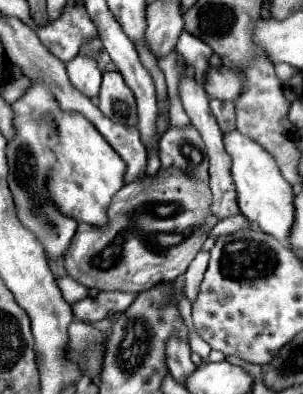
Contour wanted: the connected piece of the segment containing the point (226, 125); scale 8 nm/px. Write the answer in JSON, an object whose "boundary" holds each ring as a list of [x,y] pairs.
{"boundary":[[[211,100],[211,112],[217,118],[217,124],[223,132],[229,132],[235,128],[235,108],[233,102],[223,102],[223,100]]]}

